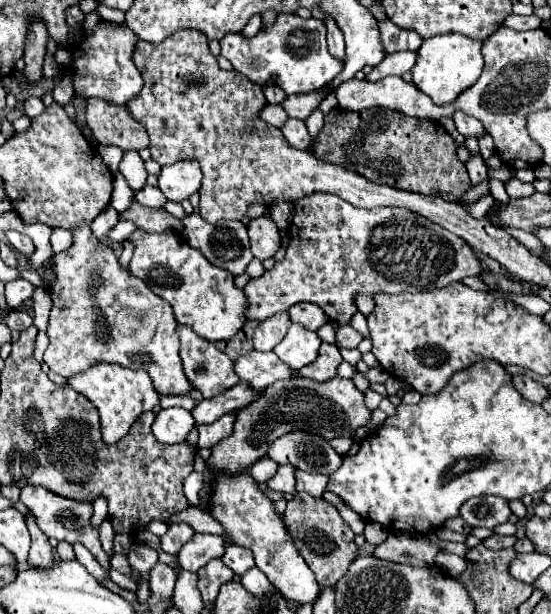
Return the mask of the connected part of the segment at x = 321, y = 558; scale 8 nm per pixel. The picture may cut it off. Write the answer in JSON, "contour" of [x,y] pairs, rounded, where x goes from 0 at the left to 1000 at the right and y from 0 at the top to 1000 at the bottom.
{"contour":[[[534,803],[534,809],[519,819],[519,832],[512,836],[515,855],[530,875],[530,884],[559,917],[559,923],[574,936],[574,950],[581,956],[606,956],[613,943],[632,930],[635,917],[646,910],[646,884],[642,868],[613,839],[613,829],[595,819],[588,809],[566,809],[559,803]]]}

